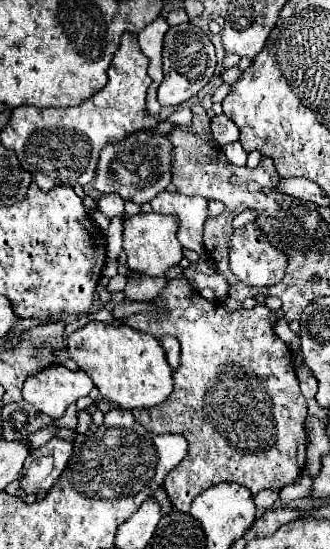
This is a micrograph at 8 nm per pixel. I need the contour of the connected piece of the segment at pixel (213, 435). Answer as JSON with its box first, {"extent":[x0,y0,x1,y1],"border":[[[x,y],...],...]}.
{"extent":[123,278,307,512],"border":[[[185,278],[171,280],[161,298],[153,302],[165,306],[169,314],[135,314],[123,322],[141,332],[149,332],[155,338],[173,334],[181,344],[181,358],[173,374],[175,384],[169,398],[159,406],[133,410],[135,420],[141,422],[145,430],[153,434],[181,434],[189,442],[187,456],[165,476],[163,482],[173,506],[181,512],[189,512],[193,498],[207,486],[219,482],[237,482],[251,494],[259,494],[261,490],[279,492],[283,486],[293,484],[305,466],[307,400],[299,390],[299,380],[293,370],[293,354],[273,332],[273,310],[255,306],[253,310],[241,308],[239,312],[229,312],[215,300],[205,300]]]}

